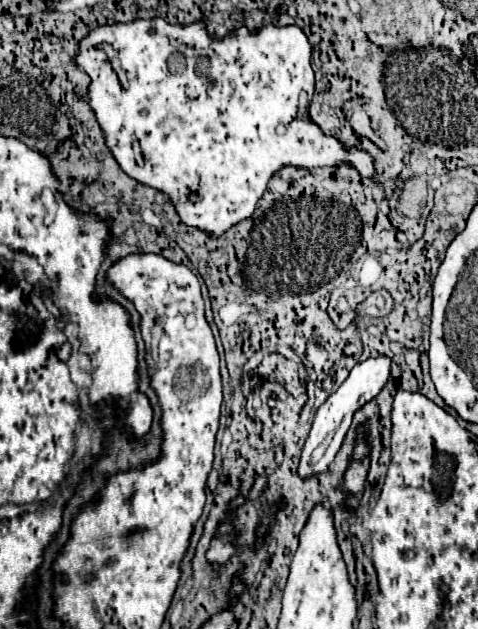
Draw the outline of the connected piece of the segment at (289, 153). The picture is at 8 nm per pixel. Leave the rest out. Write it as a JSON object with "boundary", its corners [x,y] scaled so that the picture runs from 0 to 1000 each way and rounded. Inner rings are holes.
{"boundary":[[[322,27],[322,30],[280,30],[276,37],[234,37],[234,40],[209,40],[201,46],[192,46],[172,65],[167,65],[167,84],[159,87],[155,100],[180,113],[180,119],[188,122],[188,135],[184,135],[184,154],[188,154],[188,170],[197,173],[201,180],[201,192],[218,211],[218,221],[222,221],[222,231],[226,237],[234,240],[243,259],[251,262],[251,269],[285,285],[289,291],[297,294],[310,294],[310,297],[322,297],[339,307],[347,307],[356,313],[356,320],[364,323],[368,329],[368,339],[377,342],[377,351],[393,361],[410,361],[418,364],[423,370],[435,370],[439,377],[460,377],[473,370],[473,364],[498,358],[502,351],[510,348],[523,348],[531,342],[531,332],[536,332],[536,323],[548,316],[552,304],[556,304],[556,294],[561,288],[569,285],[573,275],[582,275],[590,266],[623,266],[623,269],[657,269],[657,266],[711,266],[711,262],[728,262],[736,269],[745,269],[757,281],[770,281],[778,285],[787,278],[787,253],[753,237],[753,234],[732,234],[724,237],[720,227],[695,215],[682,215],[644,183],[644,173],[636,173],[653,151],[657,151],[657,110],[653,110],[653,72],[640,59],[640,52],[619,43],[619,40],[594,40],[594,43],[577,43],[573,37],[561,37],[561,40],[548,40],[540,46],[519,46],[515,40],[473,52],[469,59],[460,62],[448,62],[435,56],[435,46],[431,46],[431,37],[427,33],[406,33],[406,37],[393,37],[393,40],[360,40],[351,33],[343,33],[339,27]],[[209,72],[230,72],[247,91],[251,91],[251,107],[255,113],[264,116],[264,126],[268,126],[268,141],[255,138],[247,119],[234,113],[230,100],[226,100],[226,87],[205,78]],[[197,78],[197,91],[180,91],[184,81]],[[280,218],[285,218],[285,227],[293,234],[293,246],[280,246]]]}

